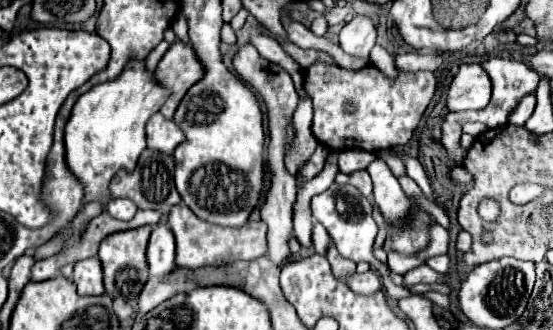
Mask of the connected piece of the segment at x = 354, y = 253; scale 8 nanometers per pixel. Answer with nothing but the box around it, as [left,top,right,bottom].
[312,183,450,296]

